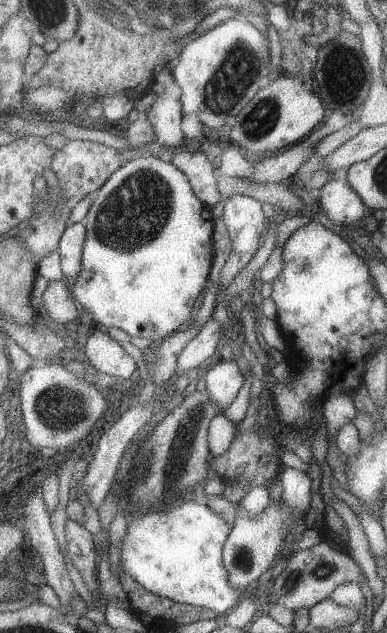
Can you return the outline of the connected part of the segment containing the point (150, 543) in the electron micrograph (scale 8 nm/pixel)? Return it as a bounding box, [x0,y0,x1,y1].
[121,499,247,615]

